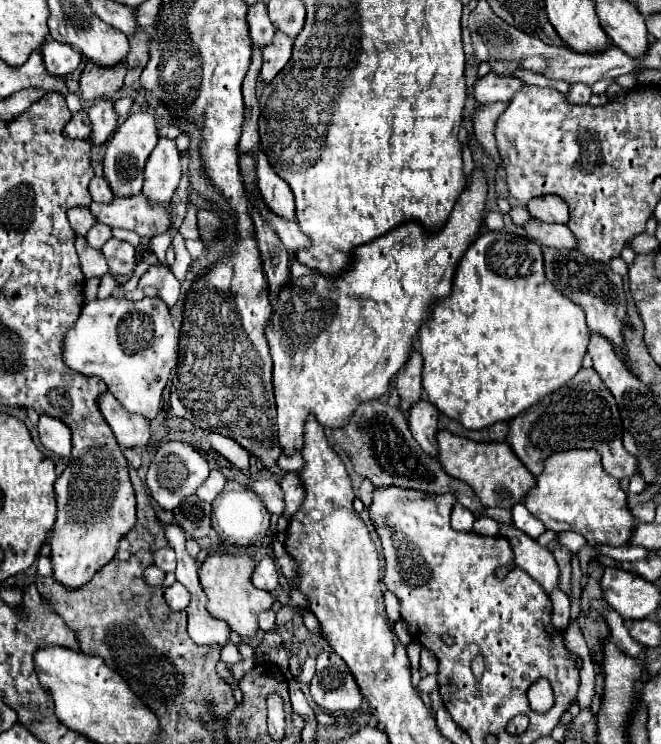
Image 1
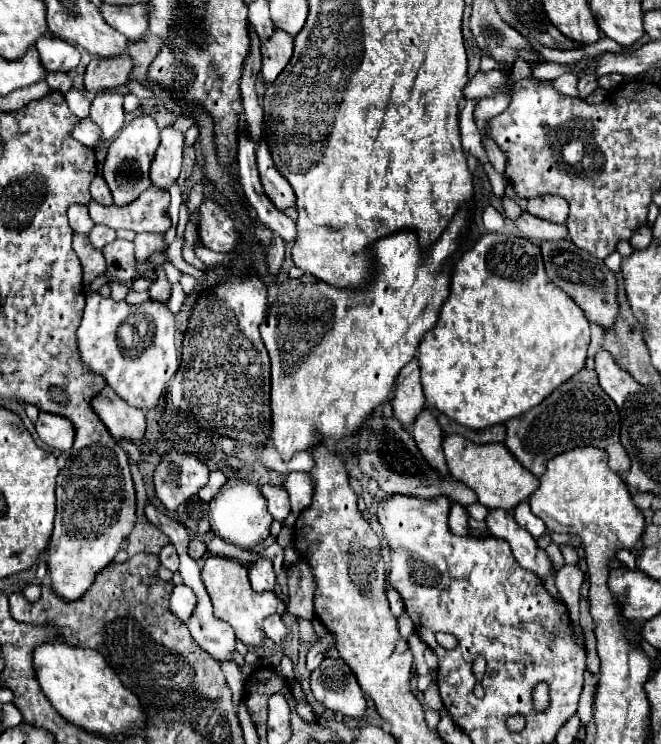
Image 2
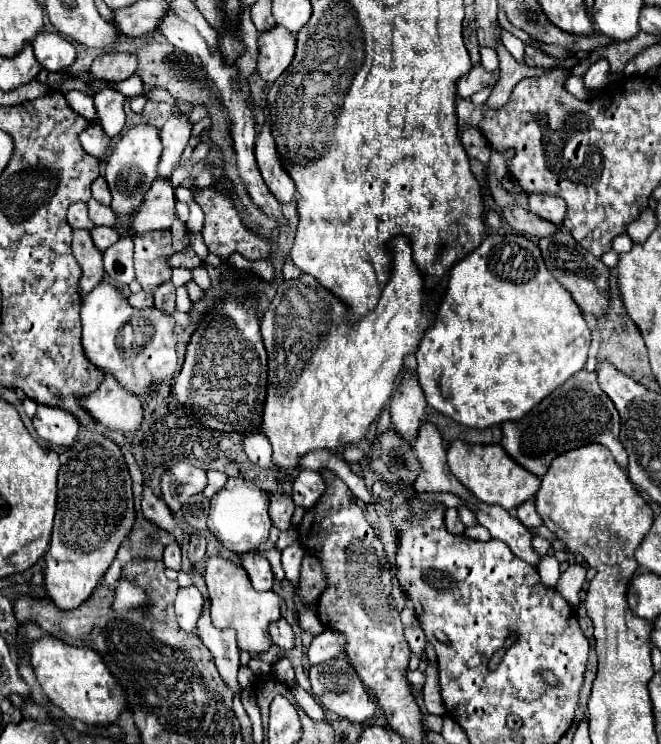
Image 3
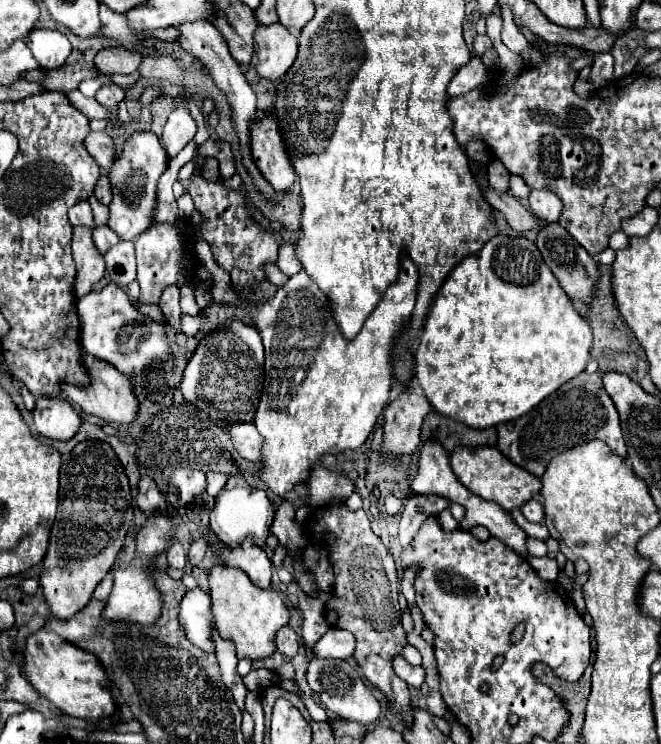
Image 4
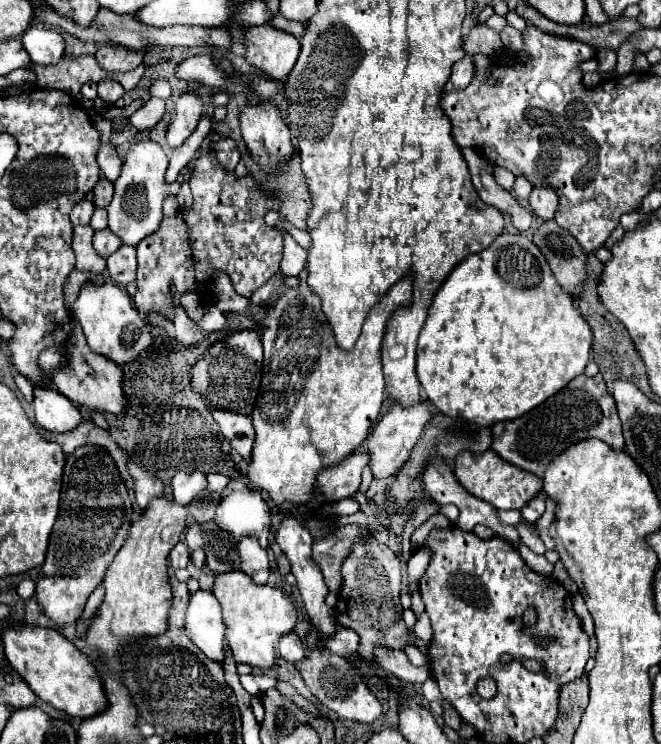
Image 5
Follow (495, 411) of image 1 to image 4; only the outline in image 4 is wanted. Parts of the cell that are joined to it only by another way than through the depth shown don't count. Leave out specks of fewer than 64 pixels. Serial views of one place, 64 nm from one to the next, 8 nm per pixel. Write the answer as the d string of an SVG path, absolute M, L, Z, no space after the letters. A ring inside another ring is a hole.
M494 236L480 252L476 252L476 256L466 256L466 260L462 260L446 278L446 282L442 284L440 292L434 298L434 304L428 312L426 324L422 328L422 336L420 336L420 344L416 348L416 368L414 374L428 398L428 402L444 416L460 420L464 424L472 424L472 428L488 428L488 426L496 426L500 422L508 422L514 418L520 418L522 414L526 414L532 406L540 404L546 396L550 396L552 392L556 392L564 382L572 380L574 376L578 376L580 372L584 372L588 360L590 360L590 346L592 346L592 332L590 332L590 324L576 312L576 308L572 306L572 302L568 300L568 296L562 292L558 280L552 276L550 268L544 264L540 250L536 248L534 242L530 242L524 236Z

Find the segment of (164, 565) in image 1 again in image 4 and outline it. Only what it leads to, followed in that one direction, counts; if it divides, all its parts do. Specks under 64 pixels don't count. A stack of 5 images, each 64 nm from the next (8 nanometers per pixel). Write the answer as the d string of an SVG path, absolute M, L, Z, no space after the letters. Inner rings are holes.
M174 542L170 546L170 550L166 552L166 556L168 556L170 568L184 568L186 566L186 552L184 552L184 548L182 548L180 542Z

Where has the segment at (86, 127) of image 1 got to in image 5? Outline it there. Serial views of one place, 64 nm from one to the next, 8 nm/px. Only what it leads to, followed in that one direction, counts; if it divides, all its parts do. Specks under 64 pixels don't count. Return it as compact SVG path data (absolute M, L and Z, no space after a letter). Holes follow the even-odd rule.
M106 144L100 146L98 164L100 164L100 170L102 170L102 174L104 174L106 180L114 182L120 176L122 160L120 160L120 156L118 156L118 152L116 152L114 146L106 146Z

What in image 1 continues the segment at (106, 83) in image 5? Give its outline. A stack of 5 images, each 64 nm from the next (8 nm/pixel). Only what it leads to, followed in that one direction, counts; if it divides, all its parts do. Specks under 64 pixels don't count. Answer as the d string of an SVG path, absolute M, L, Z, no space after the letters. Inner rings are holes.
M108 98L96 100L88 108L88 116L92 122L92 144L100 146L102 142L108 142L116 130L116 124L118 124L114 102Z

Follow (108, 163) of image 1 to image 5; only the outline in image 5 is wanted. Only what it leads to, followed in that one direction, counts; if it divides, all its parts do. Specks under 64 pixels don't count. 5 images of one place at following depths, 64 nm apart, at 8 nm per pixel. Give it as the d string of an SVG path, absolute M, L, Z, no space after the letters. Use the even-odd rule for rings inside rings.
M142 140L128 150L120 178L114 184L114 198L108 210L108 228L128 246L138 246L146 236L154 234L160 228L164 218L162 204L164 198L178 194L180 184L168 184L164 174L168 168L168 158L154 140Z

